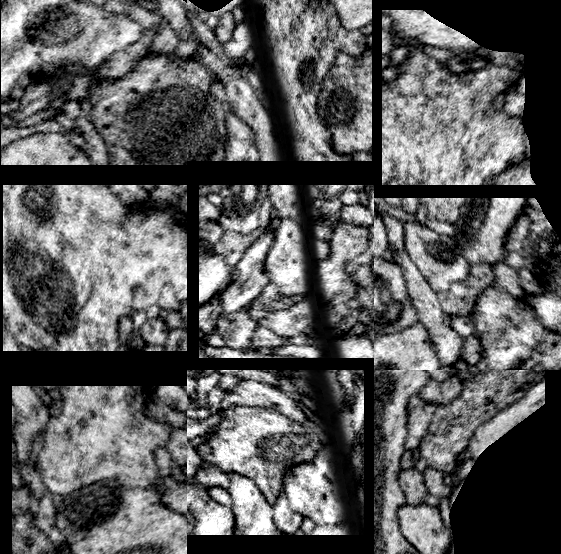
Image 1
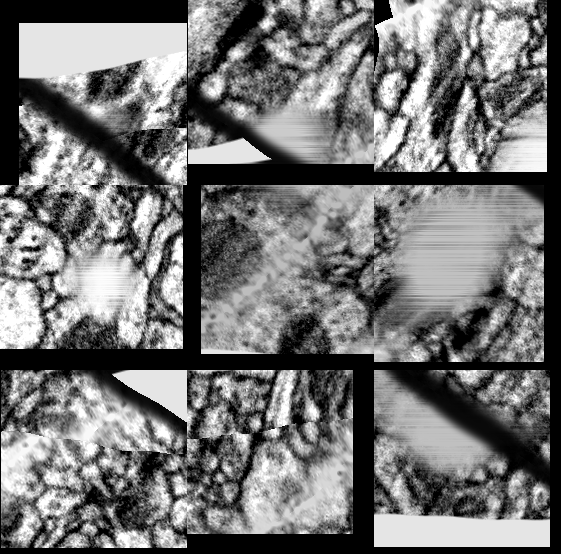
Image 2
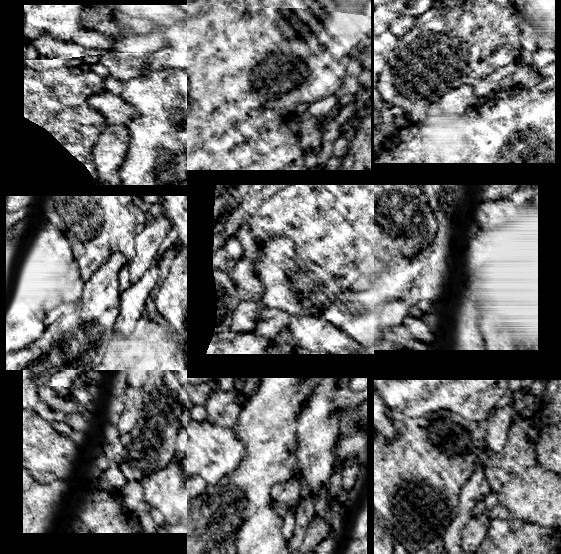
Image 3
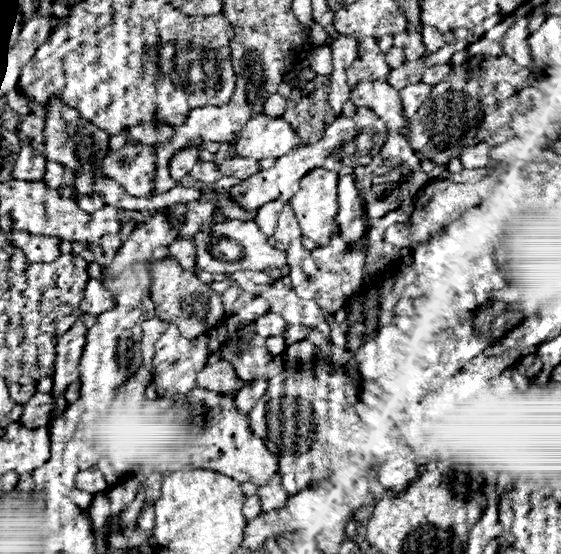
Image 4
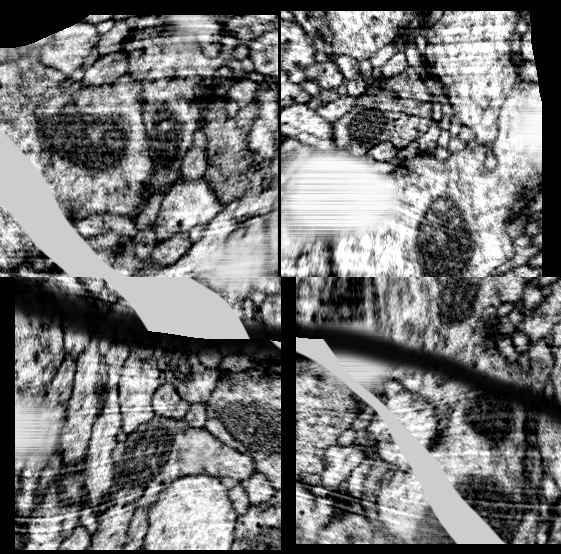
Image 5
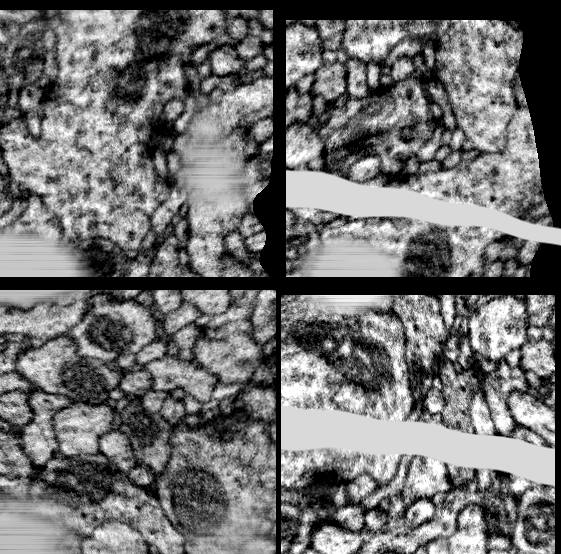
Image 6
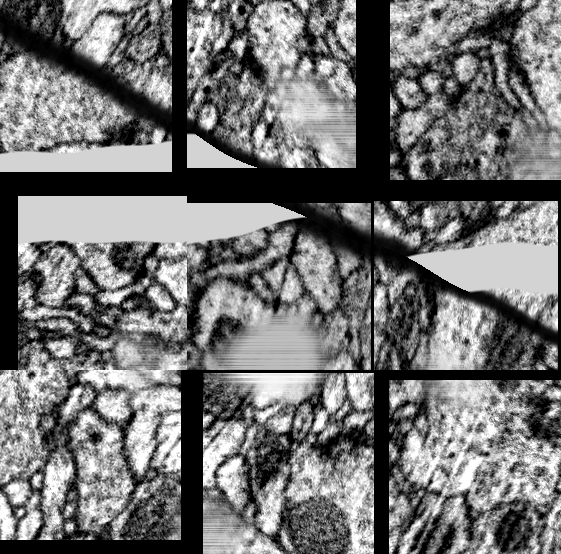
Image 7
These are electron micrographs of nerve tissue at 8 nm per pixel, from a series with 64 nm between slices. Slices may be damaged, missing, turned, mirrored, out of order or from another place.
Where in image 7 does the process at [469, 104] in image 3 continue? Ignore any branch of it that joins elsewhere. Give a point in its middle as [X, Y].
[436, 213]

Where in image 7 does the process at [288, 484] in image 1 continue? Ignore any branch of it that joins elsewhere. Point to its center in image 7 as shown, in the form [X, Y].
[167, 517]

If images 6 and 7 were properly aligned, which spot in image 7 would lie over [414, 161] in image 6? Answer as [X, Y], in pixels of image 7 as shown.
[517, 172]

